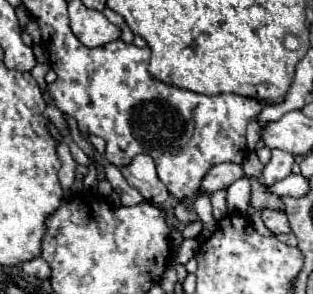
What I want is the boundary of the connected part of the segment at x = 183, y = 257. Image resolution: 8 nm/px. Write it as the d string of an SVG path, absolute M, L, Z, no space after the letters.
M184 240L182 246L180 246L178 252L176 252L178 262L180 262L180 264L186 264L196 252L198 252L198 240Z

